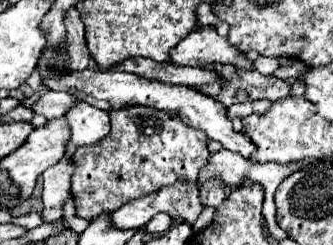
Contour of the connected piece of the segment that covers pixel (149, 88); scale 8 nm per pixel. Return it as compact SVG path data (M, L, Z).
M84 69L84 71L70 71L66 75L62 75L60 79L42 79L42 83L46 87L50 87L52 91L68 91L72 93L76 99L86 101L98 109L122 109L128 105L148 105L160 111L170 111L176 113L178 117L182 117L182 121L194 129L204 131L210 139L218 141L224 149L228 151L236 151L240 153L244 159L250 159L250 155L254 153L254 143L250 143L242 133L232 131L232 123L226 119L226 107L222 103L218 103L216 99L198 93L192 87L184 87L184 85L168 85L168 83L160 83L160 81L148 81L144 77L126 73L126 71L100 71L100 69Z

